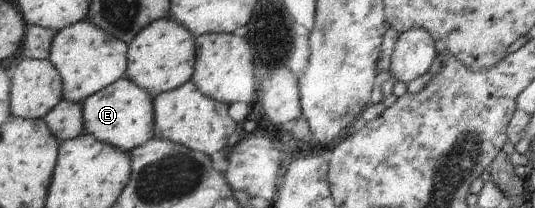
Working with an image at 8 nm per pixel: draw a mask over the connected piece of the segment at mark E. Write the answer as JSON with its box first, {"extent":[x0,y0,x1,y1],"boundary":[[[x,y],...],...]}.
{"extent":[82,76,155,153],"boundary":[[[127,76],[90,96],[82,107],[85,133],[94,135],[101,142],[111,143],[111,146],[117,146],[127,153],[155,137],[153,96]]]}

